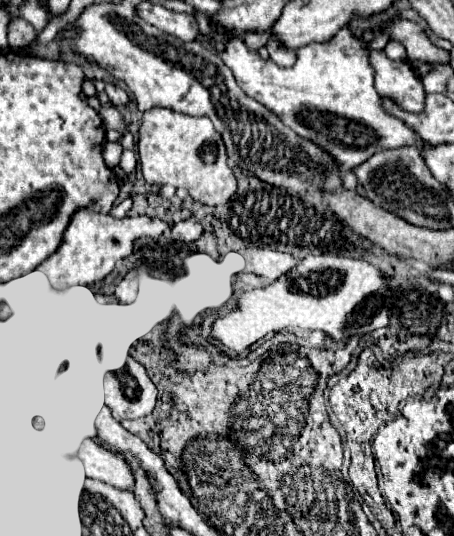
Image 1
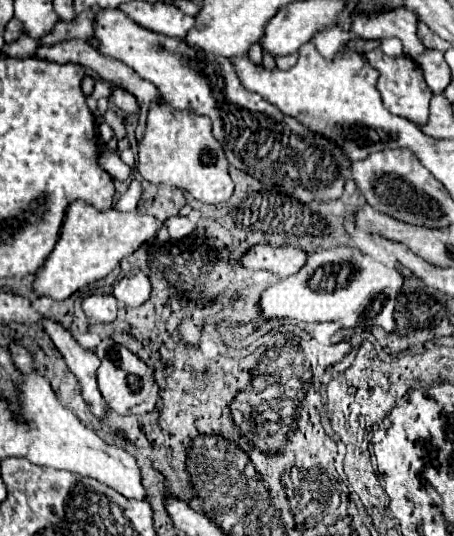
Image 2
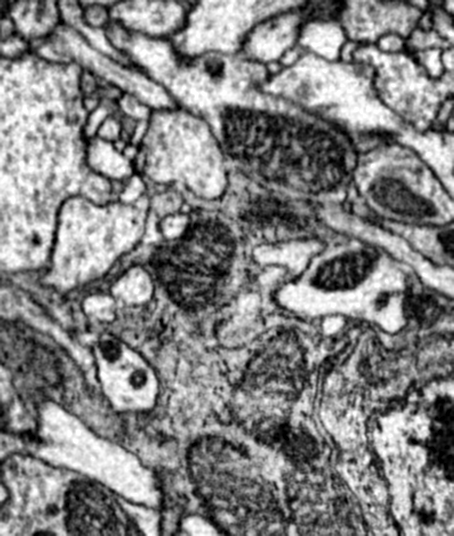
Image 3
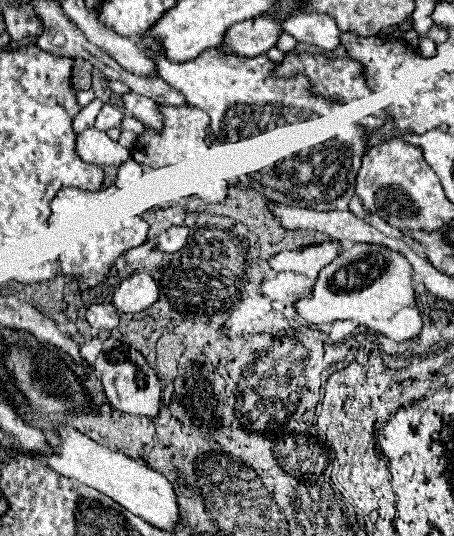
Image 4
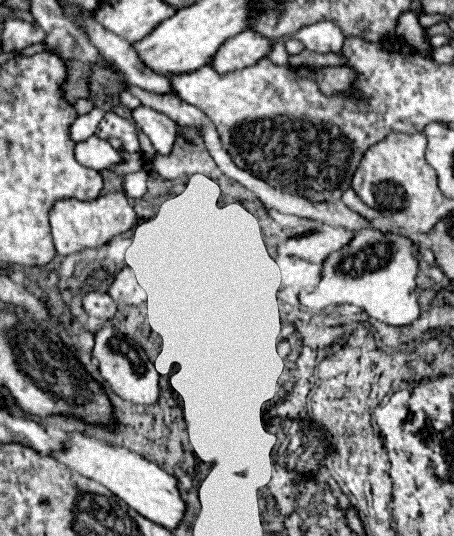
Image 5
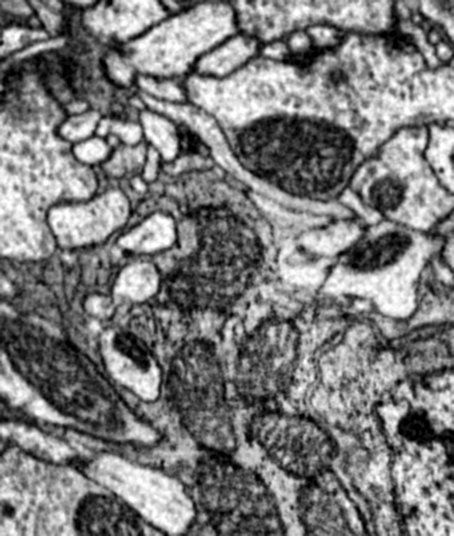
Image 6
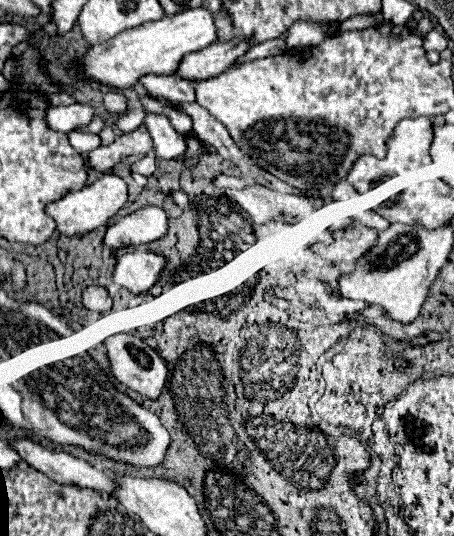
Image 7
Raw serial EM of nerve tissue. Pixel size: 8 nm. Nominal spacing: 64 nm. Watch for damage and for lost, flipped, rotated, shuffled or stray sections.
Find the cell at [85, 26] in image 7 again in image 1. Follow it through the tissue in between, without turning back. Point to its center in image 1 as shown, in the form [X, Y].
[184, 26]

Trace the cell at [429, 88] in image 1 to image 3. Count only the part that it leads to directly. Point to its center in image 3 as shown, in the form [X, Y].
[430, 60]

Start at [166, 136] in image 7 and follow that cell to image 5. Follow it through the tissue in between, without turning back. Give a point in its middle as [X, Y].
[162, 131]

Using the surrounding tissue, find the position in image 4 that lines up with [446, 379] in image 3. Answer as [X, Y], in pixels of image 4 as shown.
[451, 391]

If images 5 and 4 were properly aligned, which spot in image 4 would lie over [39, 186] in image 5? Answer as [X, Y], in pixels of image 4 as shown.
[36, 178]

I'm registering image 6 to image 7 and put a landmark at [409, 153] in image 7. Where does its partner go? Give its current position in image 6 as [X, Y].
[411, 158]

